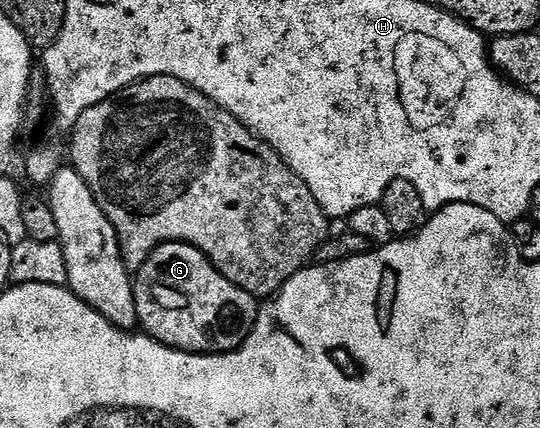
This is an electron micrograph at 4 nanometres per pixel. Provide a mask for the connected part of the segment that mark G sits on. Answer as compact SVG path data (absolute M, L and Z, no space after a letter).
M164 244L154 249L139 272L135 273L134 298L138 306L139 327L147 335L167 348L193 354L236 351L246 342L258 311L257 297L234 286L234 282L227 280L199 250L189 244Z

